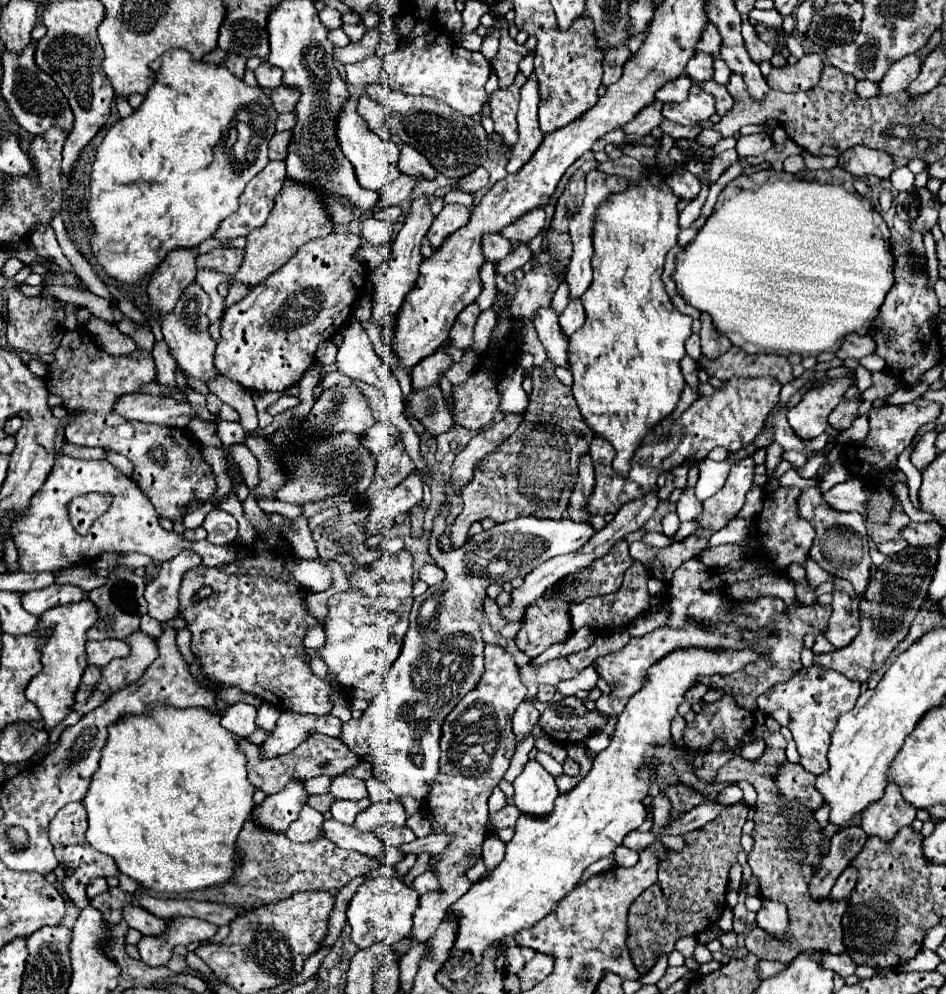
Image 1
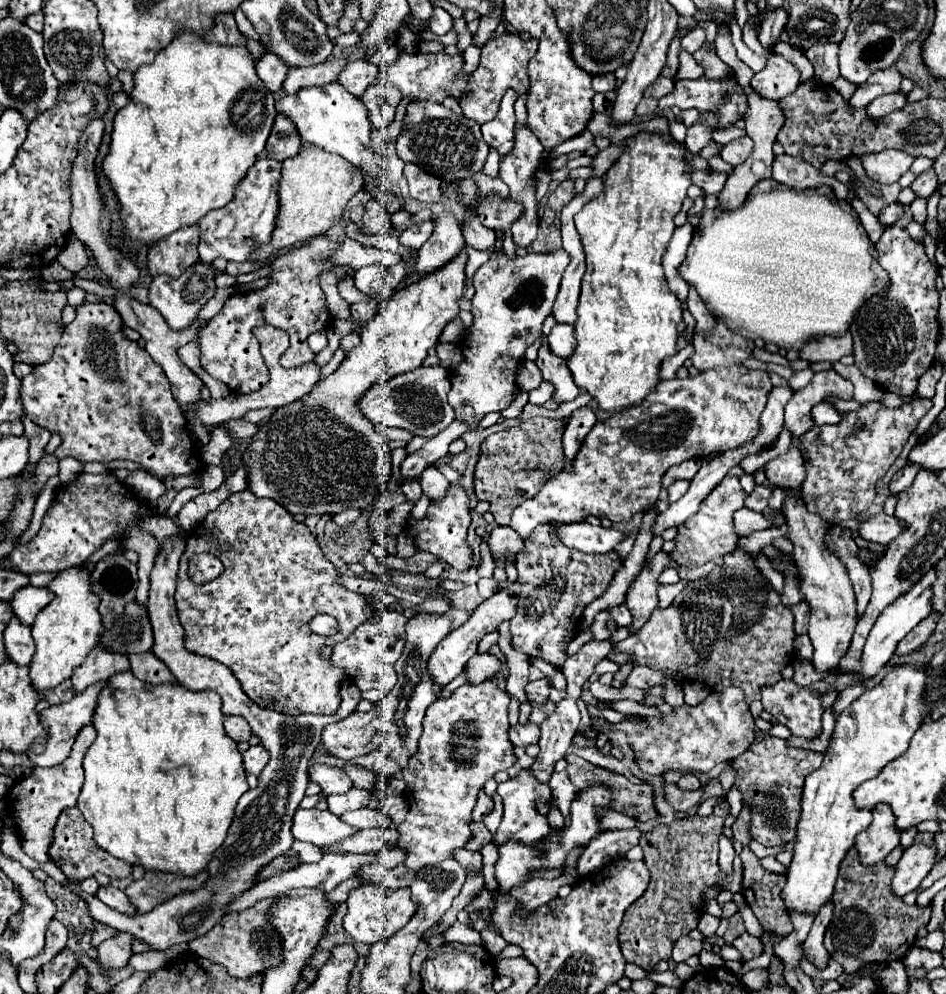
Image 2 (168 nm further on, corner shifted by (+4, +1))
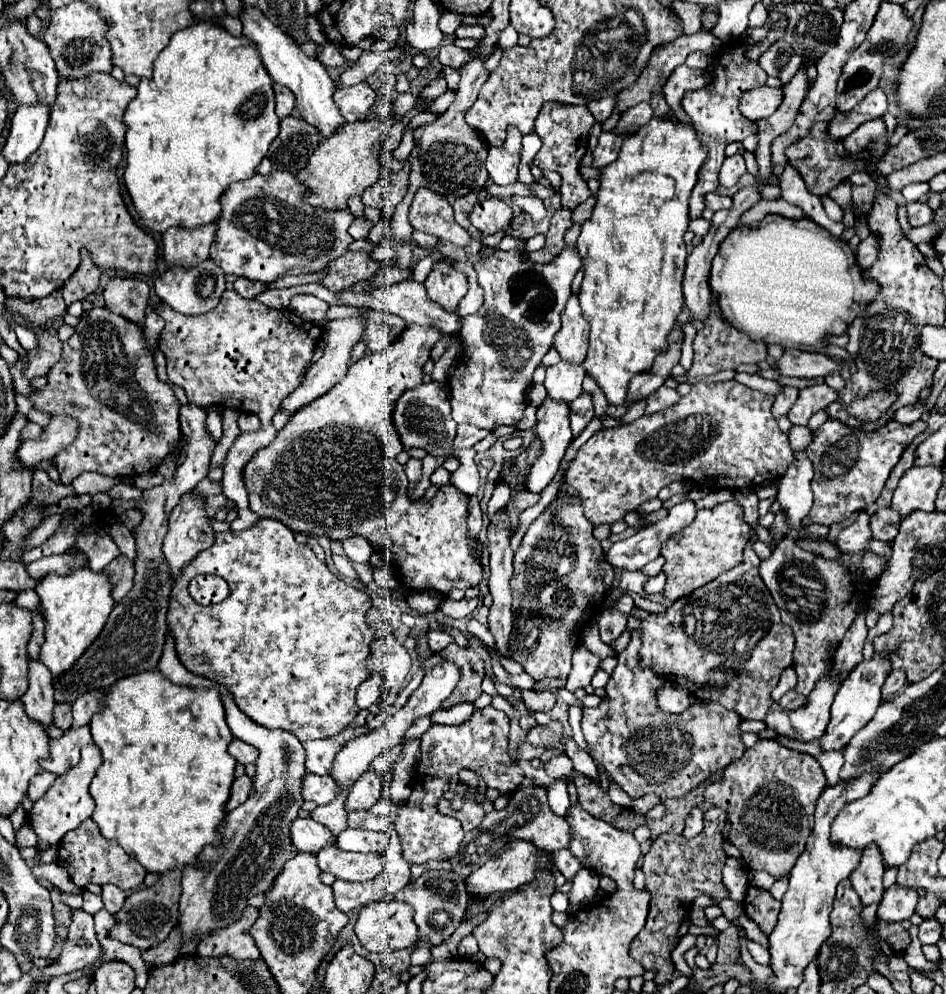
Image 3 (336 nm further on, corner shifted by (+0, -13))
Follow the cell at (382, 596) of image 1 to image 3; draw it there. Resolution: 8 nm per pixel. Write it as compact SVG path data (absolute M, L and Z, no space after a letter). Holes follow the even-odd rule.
M392 632L376 636L370 644L370 656L366 658L368 672L382 674L384 682L380 686L380 700L394 704L398 692L408 680L412 658L408 648L396 640Z

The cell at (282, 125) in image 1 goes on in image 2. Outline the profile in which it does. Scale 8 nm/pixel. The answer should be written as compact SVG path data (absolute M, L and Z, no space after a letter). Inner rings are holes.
M338 82L322 86L306 86L292 96L284 96L278 102L276 110L294 120L302 136L302 144L316 144L326 152L340 154L350 164L358 166L368 178L376 178L378 174L384 172L386 166L384 150L374 152L370 146L370 122L366 106L350 92L342 90Z

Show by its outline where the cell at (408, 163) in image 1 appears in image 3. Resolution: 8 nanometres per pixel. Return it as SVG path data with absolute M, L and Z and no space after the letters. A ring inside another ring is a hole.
M418 188L414 202L410 206L410 224L416 230L428 232L442 240L448 240L456 246L470 244L470 234L456 220L452 206L446 196L430 192L426 188Z

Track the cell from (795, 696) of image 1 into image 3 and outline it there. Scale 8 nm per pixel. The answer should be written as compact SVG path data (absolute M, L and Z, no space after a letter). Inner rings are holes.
M774 710L774 712L768 712L768 716L766 716L764 722L766 722L768 728L776 730L778 734L784 734L784 736L794 736L794 734L796 734L794 726L790 724L790 716L788 716L786 710Z

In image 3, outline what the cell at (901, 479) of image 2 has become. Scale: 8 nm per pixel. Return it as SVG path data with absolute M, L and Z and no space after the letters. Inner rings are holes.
M876 510L870 518L870 528L874 532L874 538L884 542L894 540L900 528L900 520L902 516L898 516L896 510Z

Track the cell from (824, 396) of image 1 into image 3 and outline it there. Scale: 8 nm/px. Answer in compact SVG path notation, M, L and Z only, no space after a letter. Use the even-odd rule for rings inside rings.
M826 384L802 388L788 418L796 426L806 426L812 414L816 414L822 408L828 408L828 404L832 404L834 400L838 400L838 392Z

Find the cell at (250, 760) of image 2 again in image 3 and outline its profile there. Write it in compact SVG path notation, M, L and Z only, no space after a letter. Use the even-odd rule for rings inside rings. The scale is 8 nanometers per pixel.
M244 774L244 776L236 778L234 784L232 784L232 794L230 794L230 800L226 804L226 810L234 810L236 806L240 806L250 796L252 786L254 786L254 778L252 776Z

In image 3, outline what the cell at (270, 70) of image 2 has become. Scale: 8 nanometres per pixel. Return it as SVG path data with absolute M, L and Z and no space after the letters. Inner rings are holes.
M274 84L274 94L276 94L276 114L280 118L288 116L294 108L294 94L286 86L280 86L280 84Z

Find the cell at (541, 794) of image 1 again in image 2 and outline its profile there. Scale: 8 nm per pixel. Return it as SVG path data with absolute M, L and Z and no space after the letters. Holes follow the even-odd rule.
M526 768L516 778L510 778L508 782L498 784L498 794L504 800L504 818L502 818L500 828L494 834L492 842L496 846L502 846L508 840L516 840L516 842L522 842L526 846L540 846L542 838L546 838L546 834L550 834L550 826L548 826L548 820L534 806L536 806L538 798L550 800L550 786L548 784L540 784L530 774L530 768Z

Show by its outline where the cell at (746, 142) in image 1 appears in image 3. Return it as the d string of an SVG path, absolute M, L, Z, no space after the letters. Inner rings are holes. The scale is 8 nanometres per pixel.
M734 154L730 158L724 160L722 168L720 168L720 184L730 188L738 182L738 178L746 172L746 162L744 162L744 156L742 154Z

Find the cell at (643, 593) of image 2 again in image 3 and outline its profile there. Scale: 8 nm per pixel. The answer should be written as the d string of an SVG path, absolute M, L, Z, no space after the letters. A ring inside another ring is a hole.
M634 630L632 640L618 654L618 666L614 668L608 684L606 684L606 698L598 708L584 708L582 718L582 732L586 742L590 744L590 756L596 764L602 764L608 772L608 778L618 782L624 792L628 792L630 798L640 798L644 794L654 792L662 800L666 798L680 798L686 796L690 790L704 784L710 776L722 772L726 766L742 758L744 754L744 742L742 742L742 730L740 722L742 718L738 712L728 710L720 706L718 702L704 702L696 700L694 706L690 706L686 712L672 716L658 710L654 702L654 690L664 684L662 678L654 676L650 668L640 668L640 656L638 650L642 648L642 632Z

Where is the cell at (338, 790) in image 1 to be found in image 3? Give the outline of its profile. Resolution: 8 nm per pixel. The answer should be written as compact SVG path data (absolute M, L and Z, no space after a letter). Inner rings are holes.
M304 776L304 800L314 800L316 804L330 804L338 796L338 790L340 788L332 776Z

